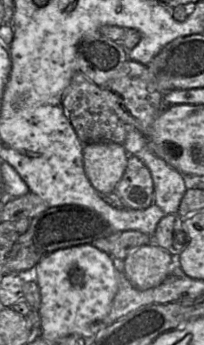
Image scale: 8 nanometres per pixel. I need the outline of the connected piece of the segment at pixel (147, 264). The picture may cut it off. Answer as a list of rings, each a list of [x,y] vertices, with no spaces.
[[[152,242],[147,245],[140,246],[131,251],[124,261],[124,273],[131,284],[139,290],[148,290],[160,285],[169,275],[178,257],[173,257],[166,250],[159,247],[156,243]]]

